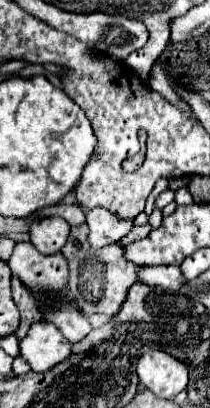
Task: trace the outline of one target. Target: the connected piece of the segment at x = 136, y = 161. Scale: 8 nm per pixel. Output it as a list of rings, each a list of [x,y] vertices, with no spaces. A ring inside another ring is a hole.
[[[138,132],[138,140],[140,140],[140,152],[126,158],[122,162],[122,166],[128,170],[128,172],[136,172],[142,164],[144,164],[144,156],[146,156],[146,132]]]

